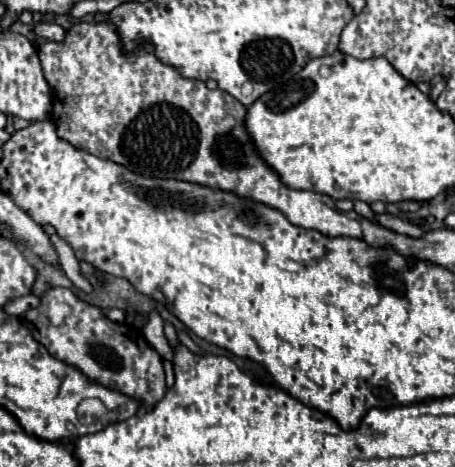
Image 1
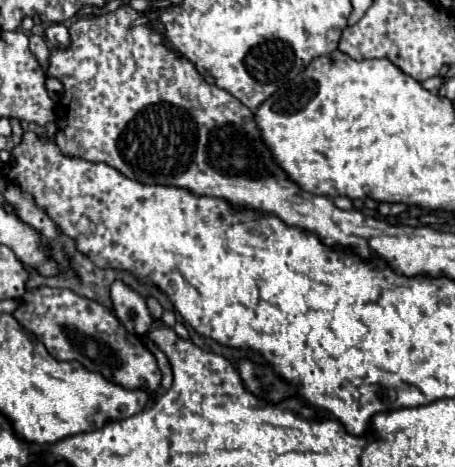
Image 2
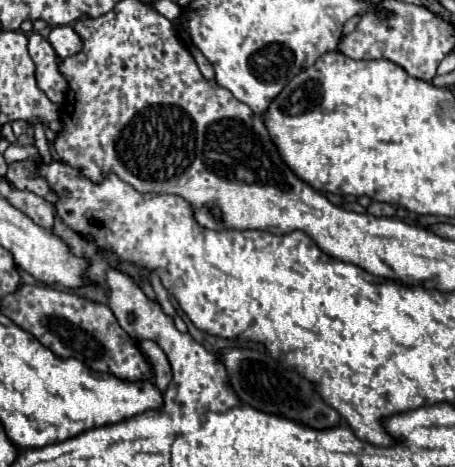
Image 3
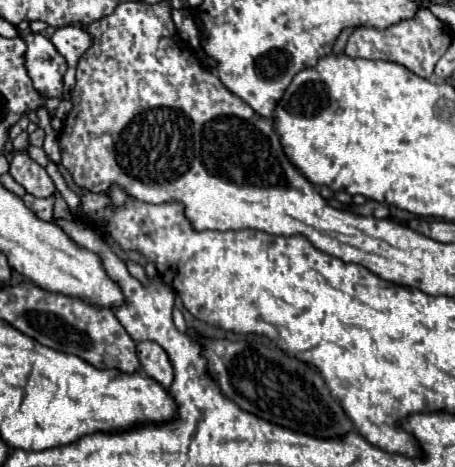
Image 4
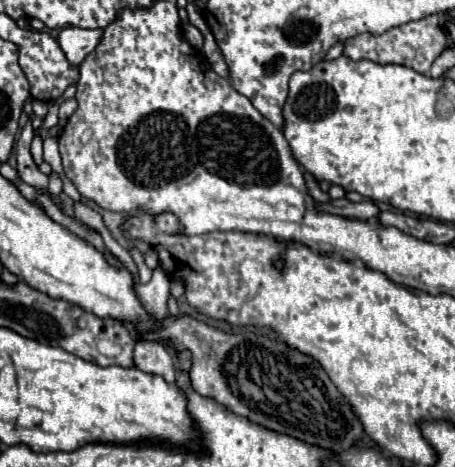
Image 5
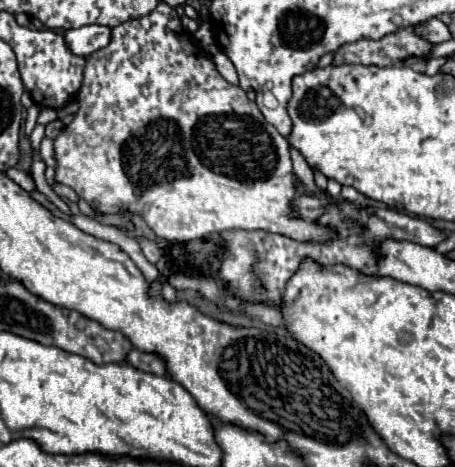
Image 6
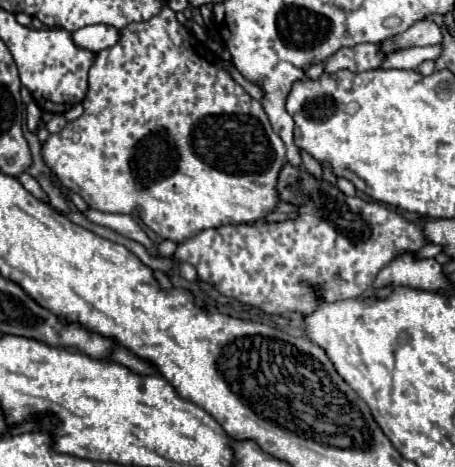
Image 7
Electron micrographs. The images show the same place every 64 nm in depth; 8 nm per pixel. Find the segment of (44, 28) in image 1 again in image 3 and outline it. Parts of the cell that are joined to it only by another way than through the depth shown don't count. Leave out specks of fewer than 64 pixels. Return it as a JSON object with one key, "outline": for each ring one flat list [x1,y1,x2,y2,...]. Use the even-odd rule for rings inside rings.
{"outline":[[56,26,50,32,50,44,54,46,60,58,74,56,82,50,82,38,74,32,72,26]]}

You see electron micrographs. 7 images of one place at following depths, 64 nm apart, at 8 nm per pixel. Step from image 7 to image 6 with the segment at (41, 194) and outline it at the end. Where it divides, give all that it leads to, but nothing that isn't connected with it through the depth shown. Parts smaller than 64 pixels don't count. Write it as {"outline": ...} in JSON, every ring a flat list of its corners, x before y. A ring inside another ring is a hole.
{"outline":[[10,168,10,170,6,172,6,176,12,178,18,186,22,186,26,192,34,192,34,190,36,190,36,184,34,184,34,180,32,180,32,176,30,176,28,172,22,172,22,170,18,170,18,168]]}

